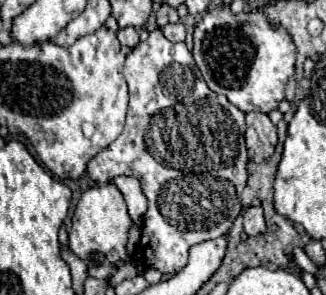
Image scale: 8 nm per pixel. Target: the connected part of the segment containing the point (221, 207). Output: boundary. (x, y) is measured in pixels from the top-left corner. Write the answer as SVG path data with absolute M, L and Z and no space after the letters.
M160 30L150 32L148 40L140 42L126 56L124 78L130 92L126 126L108 148L88 162L88 176L98 184L108 184L116 176L132 176L140 180L148 210L142 216L142 238L134 258L144 268L174 274L184 268L190 246L226 234L242 210L242 190L248 180L244 112L230 104L226 96L214 94L204 84L186 44L168 42Z

